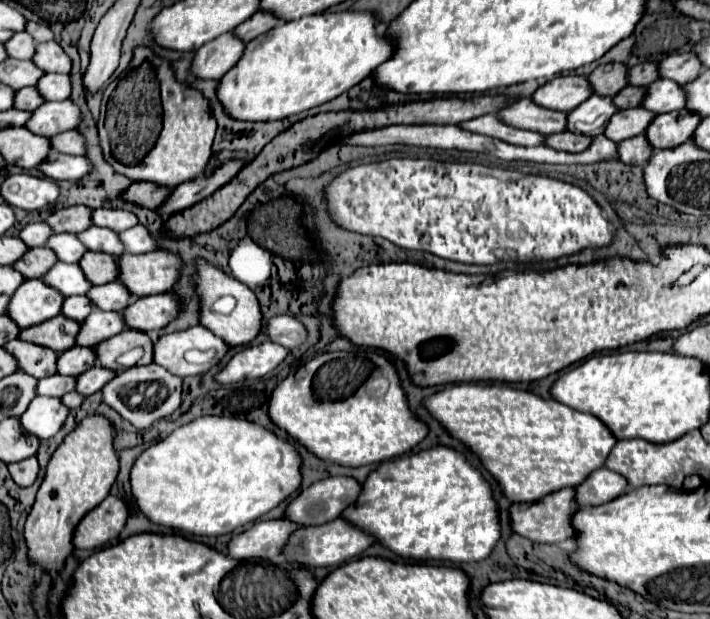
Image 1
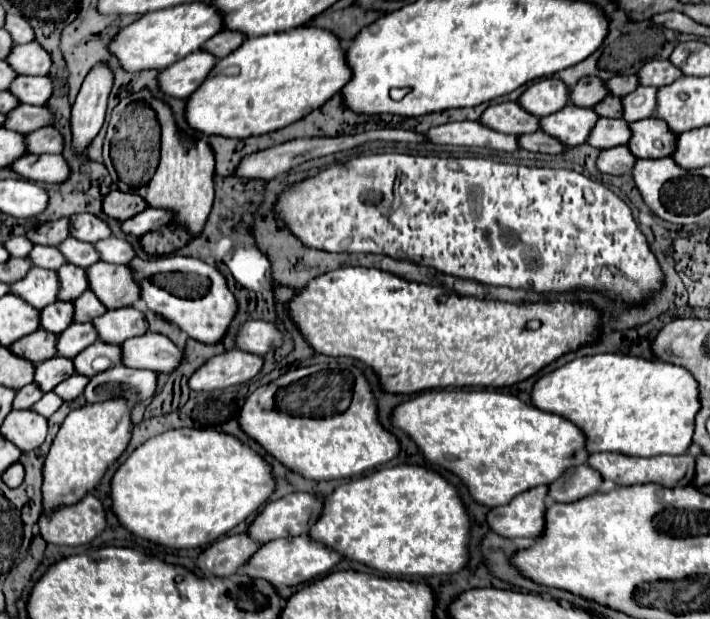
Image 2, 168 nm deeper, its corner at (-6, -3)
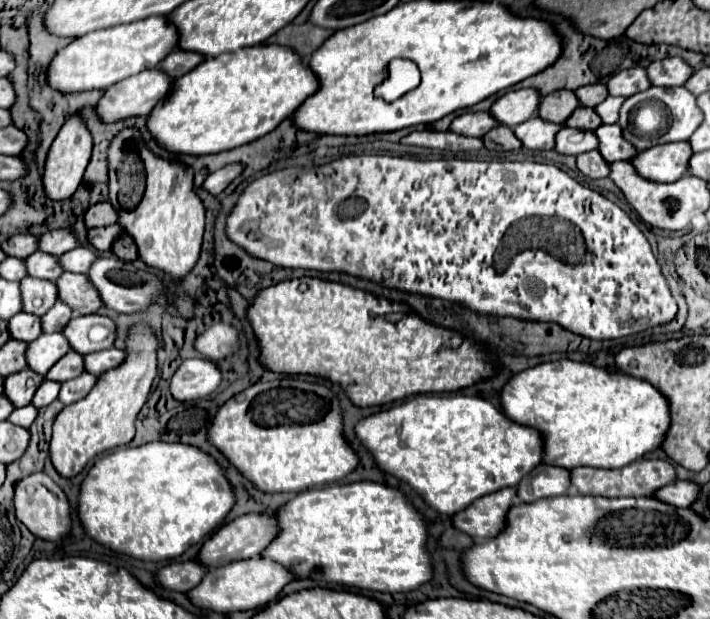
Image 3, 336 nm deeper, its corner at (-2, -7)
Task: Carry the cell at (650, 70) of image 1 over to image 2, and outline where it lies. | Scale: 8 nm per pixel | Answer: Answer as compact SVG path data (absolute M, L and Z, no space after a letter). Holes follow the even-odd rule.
M615 75L609 81L605 81L605 87L609 87L607 91L611 91L611 95L623 97L629 91L633 91L635 87L639 87L639 83L637 83L635 75Z

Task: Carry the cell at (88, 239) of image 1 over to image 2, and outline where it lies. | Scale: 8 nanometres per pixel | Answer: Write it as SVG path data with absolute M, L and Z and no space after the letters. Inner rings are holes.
M73 237L65 239L65 243L55 245L55 249L59 249L61 255L65 257L65 261L71 263L71 265L75 265L75 267L89 267L91 263L99 261L97 251L95 251L93 245L89 245L89 243L81 243L81 241L75 241Z

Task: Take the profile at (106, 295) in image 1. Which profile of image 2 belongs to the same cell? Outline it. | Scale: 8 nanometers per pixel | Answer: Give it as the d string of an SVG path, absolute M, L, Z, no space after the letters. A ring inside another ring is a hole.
M85 291L77 301L73 301L73 321L81 323L81 321L91 321L93 317L103 315L107 309L99 305L99 299L95 299L95 295L91 295L89 291Z

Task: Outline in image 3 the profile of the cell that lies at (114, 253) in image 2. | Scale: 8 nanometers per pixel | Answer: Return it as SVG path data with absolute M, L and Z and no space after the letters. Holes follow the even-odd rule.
M77 247L65 255L61 255L61 265L65 271L79 271L85 273L97 261L97 253L91 247Z

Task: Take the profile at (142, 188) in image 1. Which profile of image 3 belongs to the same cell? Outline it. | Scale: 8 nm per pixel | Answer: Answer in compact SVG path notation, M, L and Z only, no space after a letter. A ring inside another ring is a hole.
M101 201L89 207L85 213L85 225L87 227L107 227L119 221L119 209L115 209L109 201Z

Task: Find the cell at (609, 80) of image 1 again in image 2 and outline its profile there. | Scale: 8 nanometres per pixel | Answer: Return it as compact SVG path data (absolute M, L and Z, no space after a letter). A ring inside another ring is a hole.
M585 77L575 87L569 89L569 103L577 107L593 107L609 95L609 91L605 89L607 87L599 77Z

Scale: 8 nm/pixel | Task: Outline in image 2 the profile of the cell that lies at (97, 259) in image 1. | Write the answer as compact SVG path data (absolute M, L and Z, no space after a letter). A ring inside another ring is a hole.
M65 265L57 269L57 277L61 279L61 295L57 295L57 301L73 301L87 289L87 275L81 267Z

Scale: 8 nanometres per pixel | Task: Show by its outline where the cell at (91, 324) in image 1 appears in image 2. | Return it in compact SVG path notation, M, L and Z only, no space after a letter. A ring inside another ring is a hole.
M73 323L61 335L57 335L57 357L73 359L95 341L97 333L91 323Z

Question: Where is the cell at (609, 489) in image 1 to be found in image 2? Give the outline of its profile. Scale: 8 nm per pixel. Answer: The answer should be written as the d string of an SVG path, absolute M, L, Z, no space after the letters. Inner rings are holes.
M589 465L571 467L561 479L557 479L557 483L549 485L549 497L553 501L571 503L595 493L601 487L601 481L601 475L597 475L597 471Z

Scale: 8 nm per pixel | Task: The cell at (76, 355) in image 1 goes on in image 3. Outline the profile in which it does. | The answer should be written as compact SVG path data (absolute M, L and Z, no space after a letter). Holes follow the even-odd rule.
M27 367L25 371L5 377L5 395L15 407L25 407L31 403L33 393L43 381L45 381L45 375L39 375Z

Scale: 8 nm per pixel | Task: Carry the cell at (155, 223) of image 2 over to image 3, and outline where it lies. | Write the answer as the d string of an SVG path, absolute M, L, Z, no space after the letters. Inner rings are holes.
M119 223L109 225L109 227L101 227L101 229L89 229L89 241L97 251L107 251L113 247L113 241L121 233L125 233L125 229Z

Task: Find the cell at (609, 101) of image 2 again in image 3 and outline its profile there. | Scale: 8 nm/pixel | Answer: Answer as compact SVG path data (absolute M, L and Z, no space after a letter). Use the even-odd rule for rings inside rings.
M577 107L577 111L571 115L571 119L565 121L565 125L569 127L577 127L577 129L597 129L603 125L601 117L595 113L595 109L591 107Z

